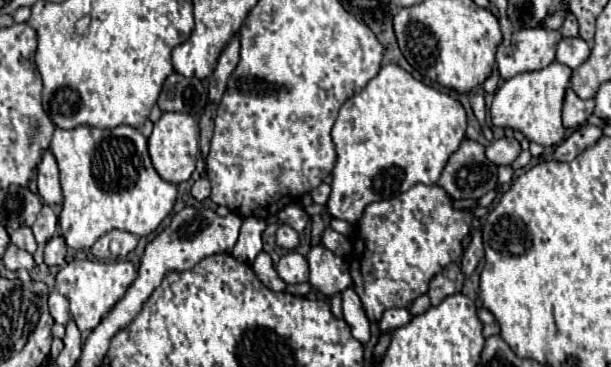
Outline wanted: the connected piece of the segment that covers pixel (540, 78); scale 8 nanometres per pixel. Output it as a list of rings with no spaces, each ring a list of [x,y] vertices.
[[[552,62],[548,68],[536,72],[524,72],[506,80],[496,90],[494,102],[490,106],[494,126],[520,130],[528,140],[540,146],[558,146],[566,136],[566,128],[562,126],[562,102],[570,78],[572,70],[568,66]]]

